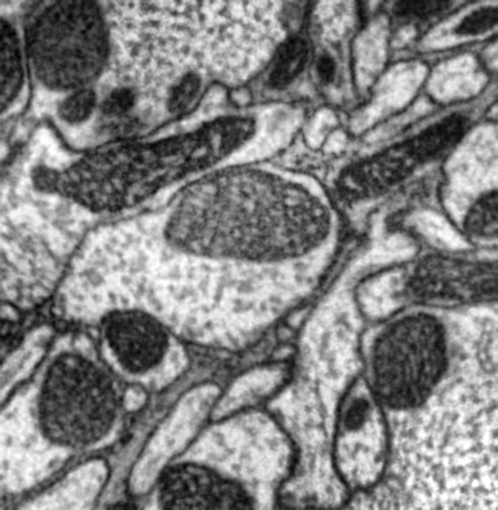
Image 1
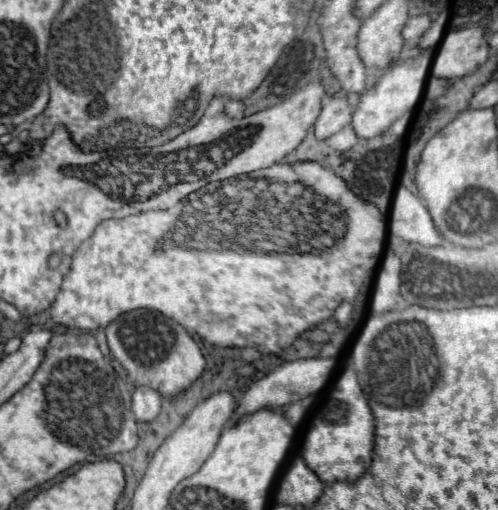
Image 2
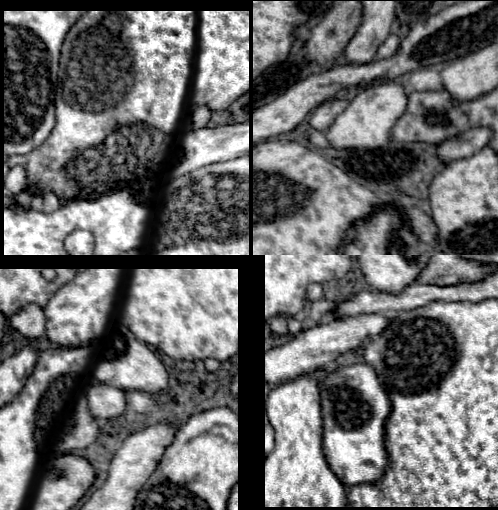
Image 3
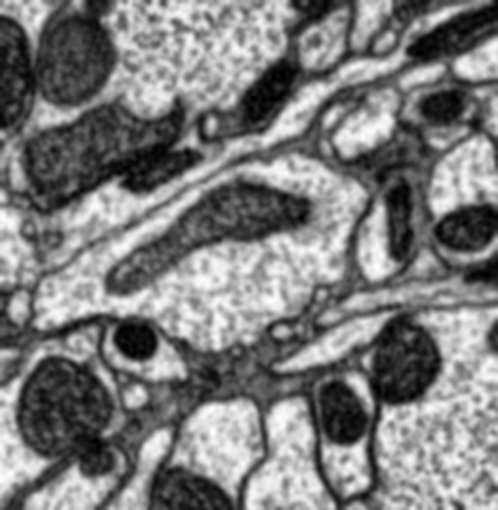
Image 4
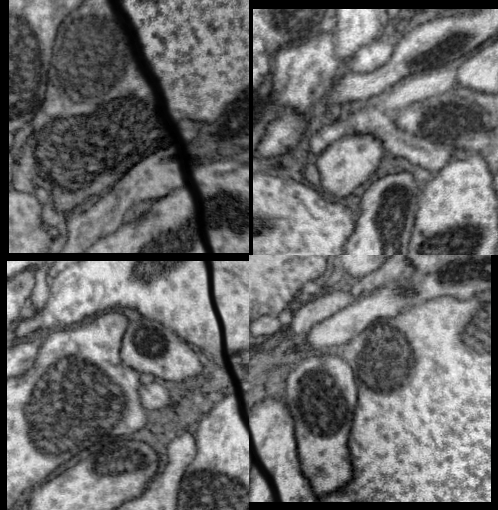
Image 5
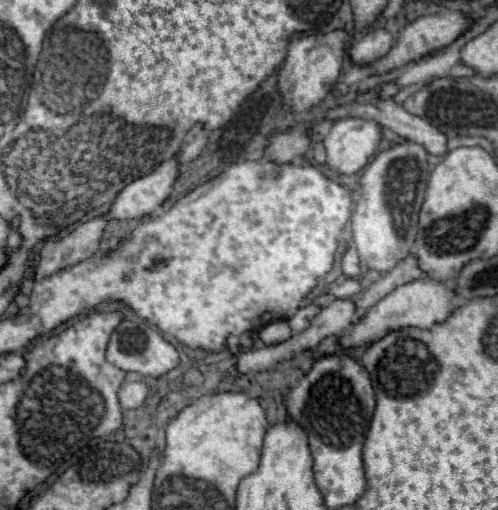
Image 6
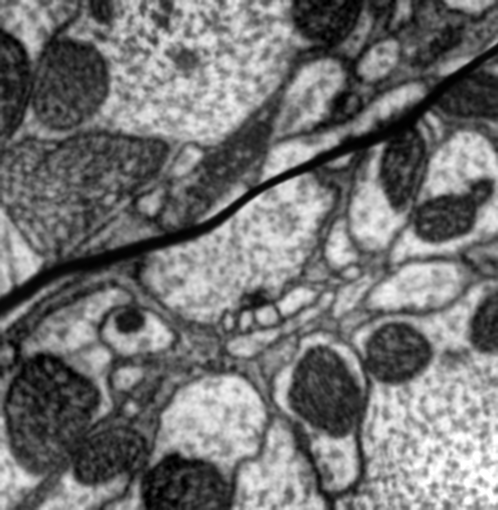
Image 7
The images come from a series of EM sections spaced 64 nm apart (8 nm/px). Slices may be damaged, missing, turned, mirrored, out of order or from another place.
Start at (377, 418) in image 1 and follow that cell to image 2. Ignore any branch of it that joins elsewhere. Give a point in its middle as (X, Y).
(338, 439)

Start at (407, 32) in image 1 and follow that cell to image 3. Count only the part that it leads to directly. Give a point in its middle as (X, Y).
(390, 48)

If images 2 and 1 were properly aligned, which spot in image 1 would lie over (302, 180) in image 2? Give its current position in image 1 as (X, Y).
(295, 180)

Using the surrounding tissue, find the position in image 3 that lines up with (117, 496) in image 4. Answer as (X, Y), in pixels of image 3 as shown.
(88, 506)

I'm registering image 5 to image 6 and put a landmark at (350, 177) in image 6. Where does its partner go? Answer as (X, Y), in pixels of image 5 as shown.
(343, 202)

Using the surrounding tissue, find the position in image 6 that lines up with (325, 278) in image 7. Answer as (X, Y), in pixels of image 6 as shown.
(338, 290)

